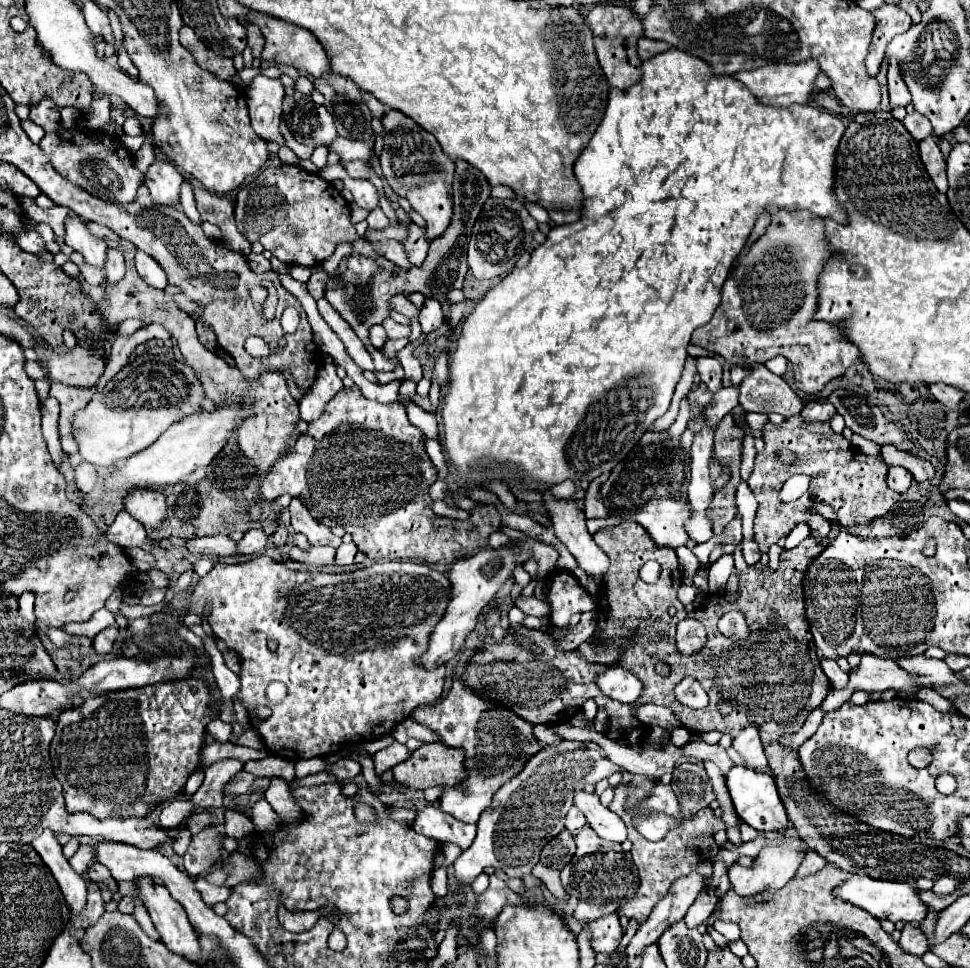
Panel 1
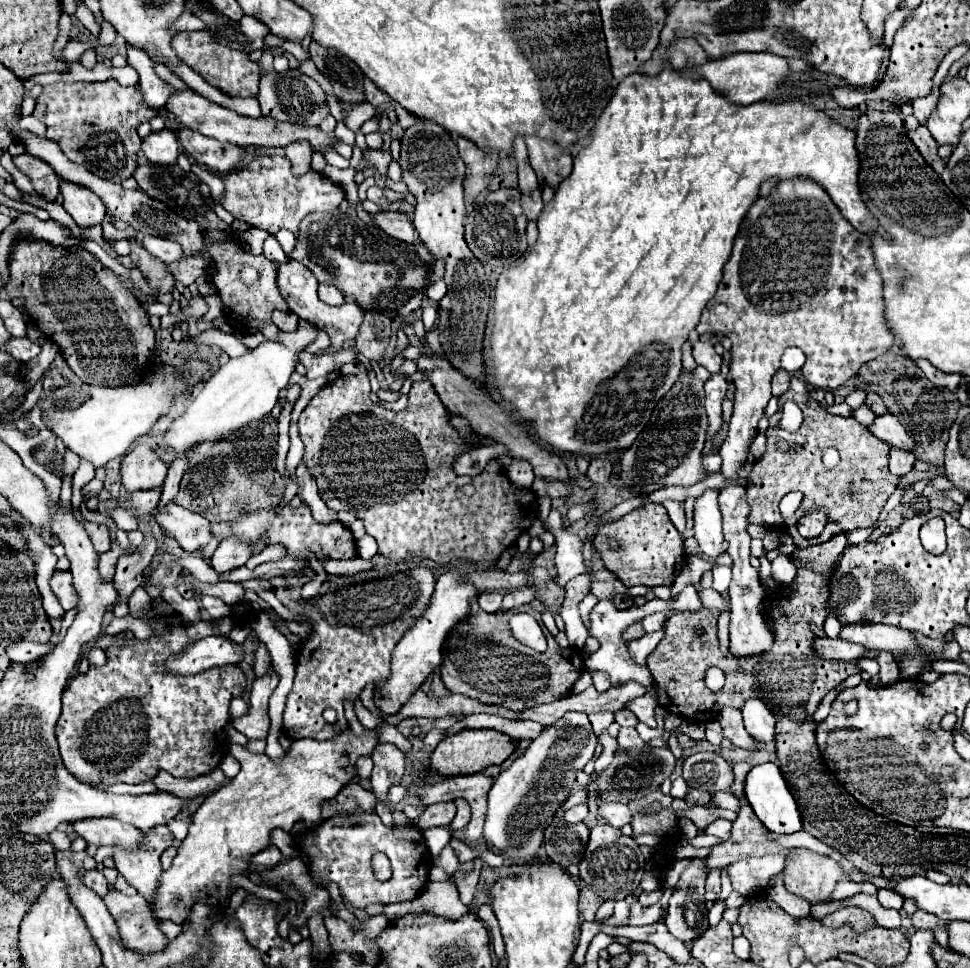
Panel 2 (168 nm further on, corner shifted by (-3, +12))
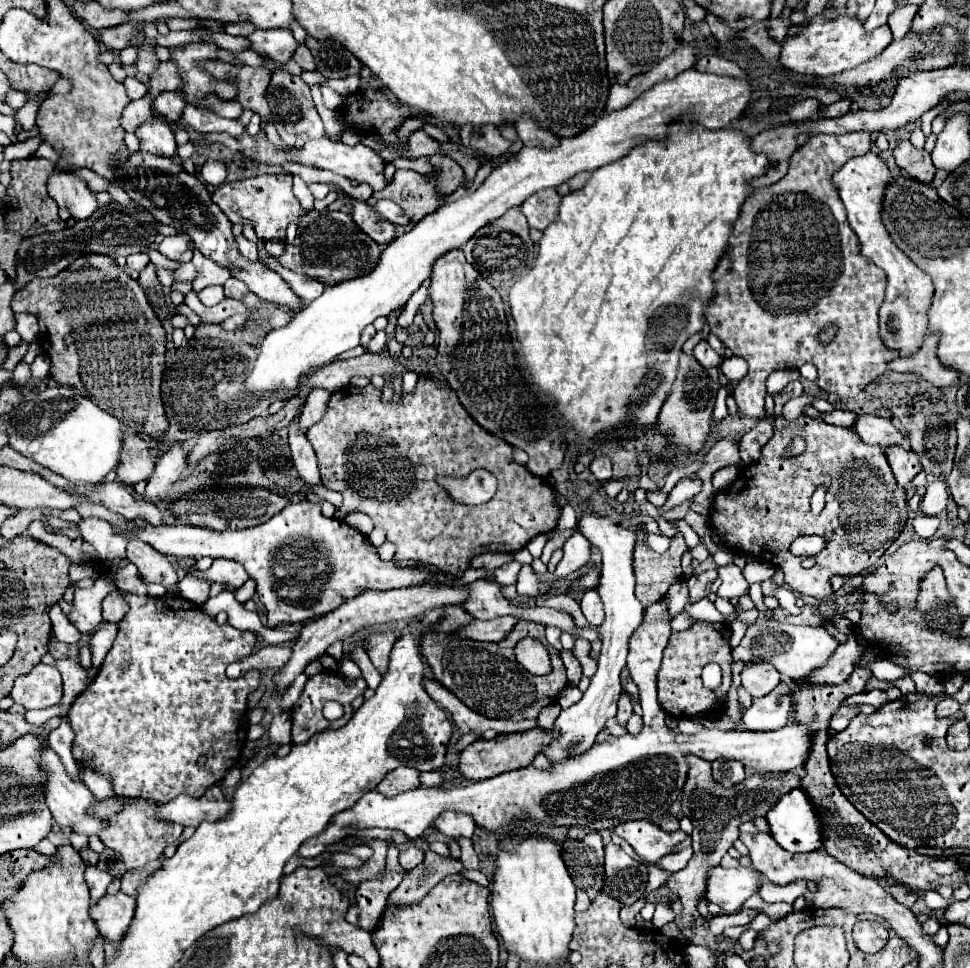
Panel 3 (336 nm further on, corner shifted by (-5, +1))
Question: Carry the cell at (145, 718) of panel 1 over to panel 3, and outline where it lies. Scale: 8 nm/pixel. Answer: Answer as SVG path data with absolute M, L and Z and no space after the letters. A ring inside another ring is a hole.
M127 593L127 603L129 603L129 611L117 625L119 627L117 639L115 639L111 651L107 653L99 673L89 683L89 687L75 699L75 703L69 707L67 721L69 721L69 725L75 733L73 757L79 763L89 763L89 767L97 767L97 771L101 771L101 775L109 775L109 781L113 783L113 789L117 791L119 797L141 797L141 799L153 799L157 803L167 803L179 793L187 793L191 797L201 797L211 785L215 785L237 763L237 759L243 753L243 747L247 743L247 729L245 729L247 695L259 687L259 671L249 671L239 679L227 679L225 667L229 663L253 653L257 637L255 637L255 633L239 631L231 625L223 625L223 627L217 625L215 619L209 617L207 613L203 613L201 607L193 605L191 601L187 601L183 597L167 597L165 595L165 597L159 597L159 599L153 599L153 597L137 597L137 595ZM201 755L207 757L203 767L197 763L197 759Z

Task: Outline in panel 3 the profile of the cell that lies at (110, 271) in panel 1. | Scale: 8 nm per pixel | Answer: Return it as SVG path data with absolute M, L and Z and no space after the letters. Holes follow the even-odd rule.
M137 253L137 255L127 257L127 267L133 271L143 271L147 265L149 265L149 257L145 253Z

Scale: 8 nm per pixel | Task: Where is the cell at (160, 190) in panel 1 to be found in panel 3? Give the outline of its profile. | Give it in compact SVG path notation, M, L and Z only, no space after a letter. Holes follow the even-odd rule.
M155 117L149 123L143 123L135 131L135 135L141 141L141 151L161 155L167 159L173 159L177 153L177 143L175 143L173 131L161 117Z

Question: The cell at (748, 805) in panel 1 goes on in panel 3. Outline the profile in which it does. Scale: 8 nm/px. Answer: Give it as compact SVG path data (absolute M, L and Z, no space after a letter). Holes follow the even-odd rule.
M793 789L765 815L771 837L791 853L809 853L821 847L819 821L809 797L801 789Z

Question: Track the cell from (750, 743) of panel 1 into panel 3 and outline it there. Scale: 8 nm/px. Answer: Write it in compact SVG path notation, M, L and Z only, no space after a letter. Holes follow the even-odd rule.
M781 679L773 693L753 701L753 705L743 713L743 723L749 731L777 731L787 725L791 713L789 683L789 679Z

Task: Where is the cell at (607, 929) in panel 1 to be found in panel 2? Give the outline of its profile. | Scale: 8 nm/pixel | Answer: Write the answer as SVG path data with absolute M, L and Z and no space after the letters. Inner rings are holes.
M639 902L631 906L631 918L629 926L645 926L645 924L655 924L663 920L663 906L651 904L651 906L641 906Z

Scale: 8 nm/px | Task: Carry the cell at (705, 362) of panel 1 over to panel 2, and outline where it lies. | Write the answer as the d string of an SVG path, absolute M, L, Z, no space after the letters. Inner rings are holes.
M701 340L695 342L693 344L693 358L697 364L705 366L711 374L721 370L721 356L715 352L711 342L701 342Z

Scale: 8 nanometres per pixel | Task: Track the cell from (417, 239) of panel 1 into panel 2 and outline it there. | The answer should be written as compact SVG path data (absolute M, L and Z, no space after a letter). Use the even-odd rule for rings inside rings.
M381 210L375 214L369 214L371 222L379 226L385 234L401 240L401 242L415 242L417 232L411 224L411 218L403 212L391 212L391 210Z

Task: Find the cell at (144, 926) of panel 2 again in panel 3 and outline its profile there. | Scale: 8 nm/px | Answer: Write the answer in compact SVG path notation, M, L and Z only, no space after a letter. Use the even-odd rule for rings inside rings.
M105 895L99 903L91 905L91 919L97 923L99 933L109 941L119 945L125 937L125 931L131 925L135 915L135 899L123 895Z

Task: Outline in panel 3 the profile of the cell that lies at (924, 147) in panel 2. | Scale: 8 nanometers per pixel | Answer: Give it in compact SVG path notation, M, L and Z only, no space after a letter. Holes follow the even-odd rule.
M901 141L893 149L893 157L905 175L919 179L923 183L933 181L935 165L931 163L931 155L925 149L915 149L909 141Z

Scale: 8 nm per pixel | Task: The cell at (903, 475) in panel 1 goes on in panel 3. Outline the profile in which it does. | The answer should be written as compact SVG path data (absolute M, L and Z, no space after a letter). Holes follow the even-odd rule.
M887 447L885 455L889 459L889 465L893 469L893 475L901 487L905 487L923 467L919 463L919 457L911 449L903 447Z

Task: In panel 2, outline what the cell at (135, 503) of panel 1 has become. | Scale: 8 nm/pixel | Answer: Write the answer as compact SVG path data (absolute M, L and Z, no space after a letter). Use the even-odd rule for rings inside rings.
M137 444L121 462L121 480L127 492L157 488L165 482L167 464L147 444Z

